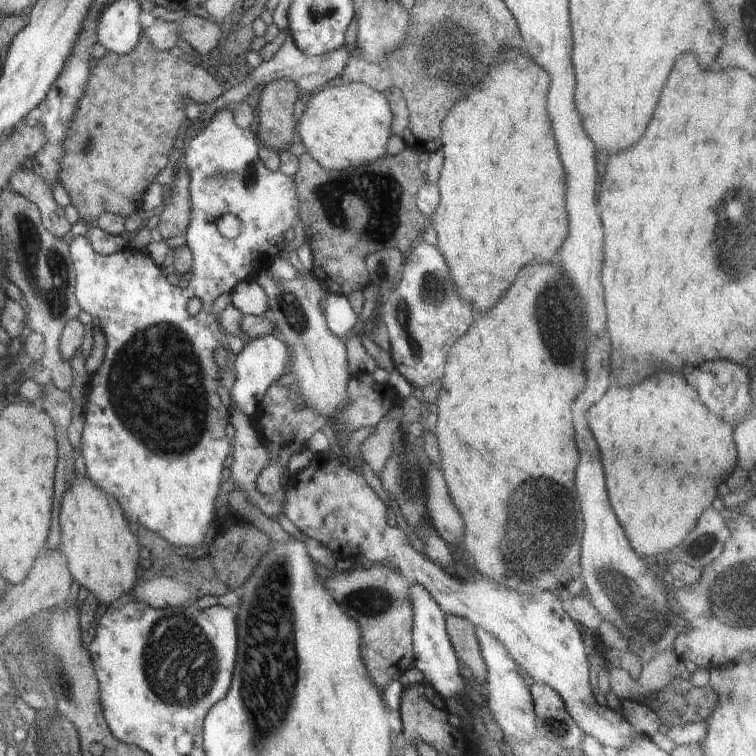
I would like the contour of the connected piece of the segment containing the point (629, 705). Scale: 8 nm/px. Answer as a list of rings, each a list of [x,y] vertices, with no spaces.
[[[620,699],[620,701],[622,702],[620,713],[638,734],[652,737],[659,731],[667,730],[660,722],[660,716],[652,712],[646,704],[631,699]]]

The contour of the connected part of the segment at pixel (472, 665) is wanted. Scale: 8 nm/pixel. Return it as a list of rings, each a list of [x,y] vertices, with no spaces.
[[[452,614],[445,615],[445,624],[459,664],[472,670],[473,680],[480,683],[486,681],[487,666],[478,642],[476,627],[465,618]]]

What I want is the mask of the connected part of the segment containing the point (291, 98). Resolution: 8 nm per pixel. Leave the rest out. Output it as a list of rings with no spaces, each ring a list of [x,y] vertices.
[[[280,78],[264,86],[257,100],[260,118],[257,138],[268,149],[278,152],[290,144],[297,132],[292,112],[299,96],[300,90],[290,78]]]

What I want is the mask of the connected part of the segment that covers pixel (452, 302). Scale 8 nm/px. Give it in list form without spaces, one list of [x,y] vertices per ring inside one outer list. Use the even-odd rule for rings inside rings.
[[[428,243],[418,244],[416,248],[412,249],[412,252],[409,256],[405,257],[405,261],[402,267],[402,274],[397,284],[394,288],[385,294],[386,300],[383,303],[382,309],[380,310],[379,316],[385,322],[387,333],[389,336],[390,342],[390,352],[391,352],[391,360],[393,361],[393,366],[398,372],[402,375],[402,378],[406,378],[410,384],[412,384],[413,388],[425,388],[427,385],[434,383],[435,380],[442,382],[442,378],[444,378],[444,374],[446,374],[446,354],[448,354],[448,350],[450,347],[456,342],[462,342],[462,340],[458,340],[460,336],[464,336],[466,332],[468,332],[468,328],[470,328],[470,324],[480,316],[480,312],[476,312],[476,310],[472,310],[472,306],[470,306],[470,302],[466,302],[464,298],[460,297],[458,294],[458,290],[456,290],[456,286],[454,284],[454,280],[452,280],[452,276],[450,275],[450,268],[448,268],[448,264],[446,264],[446,258],[442,256],[442,252],[438,250],[434,245],[430,245]]]

